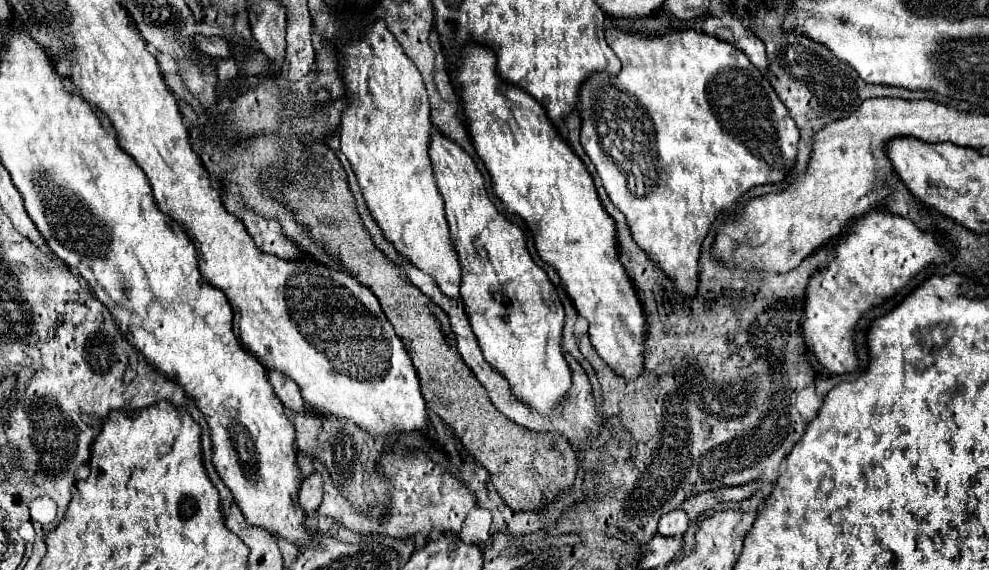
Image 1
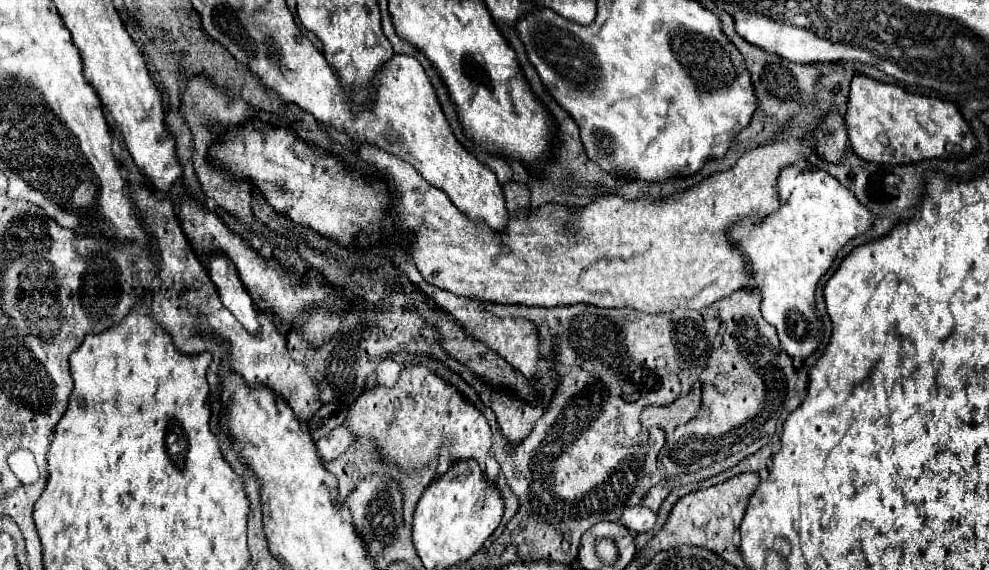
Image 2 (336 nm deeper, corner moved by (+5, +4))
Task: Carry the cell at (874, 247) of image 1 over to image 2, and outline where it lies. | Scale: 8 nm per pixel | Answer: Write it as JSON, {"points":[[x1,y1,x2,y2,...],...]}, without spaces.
{"points":[[797,165,783,167,777,179,777,191,781,207,773,215,767,215,763,219,751,215,735,221,729,227,729,241,733,241,733,245,747,259,747,271,751,273,753,285,761,291,761,313,765,321,769,321,777,329,781,347,795,359,807,359,819,347,823,337,823,329,819,329,815,323,817,281,827,273,833,259,837,257,837,251,847,241,871,227,873,213,857,199,853,199,853,193,847,191,847,187,841,187,841,183,823,169,799,171]]}

